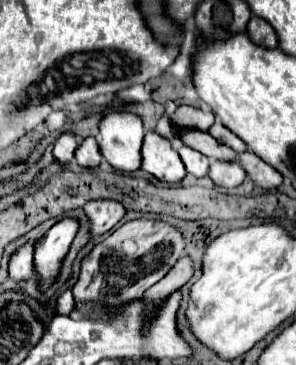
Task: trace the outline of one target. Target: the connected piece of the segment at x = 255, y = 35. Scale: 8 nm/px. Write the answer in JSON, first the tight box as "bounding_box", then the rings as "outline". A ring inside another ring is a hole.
{"bounding_box":[247,17,277,49],"outline":[[[251,17],[249,25],[247,25],[247,35],[255,45],[261,45],[267,49],[277,47],[277,33],[273,31],[273,27],[267,21],[263,21],[259,17]]]}

